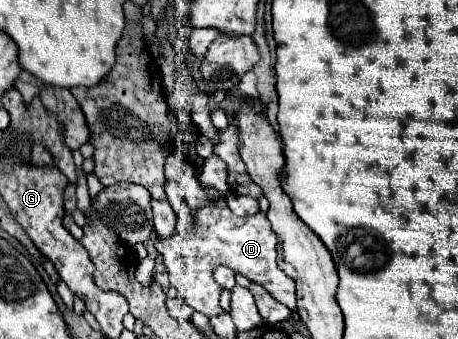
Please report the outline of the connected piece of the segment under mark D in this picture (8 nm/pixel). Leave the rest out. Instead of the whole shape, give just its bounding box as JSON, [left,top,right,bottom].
[155,200,295,316]

